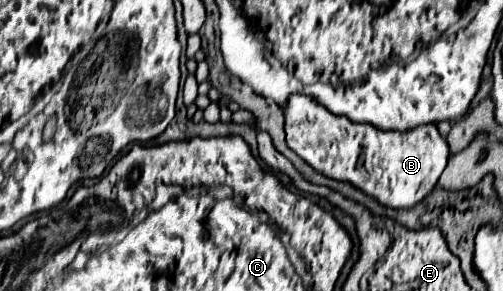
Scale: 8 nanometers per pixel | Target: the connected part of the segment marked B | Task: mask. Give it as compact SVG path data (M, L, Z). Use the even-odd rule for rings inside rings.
M289 97L285 105L287 145L315 171L355 185L385 207L415 207L437 185L447 161L449 145L437 125L417 125L409 133L373 129L373 125L353 125L347 117L335 117L315 97Z

